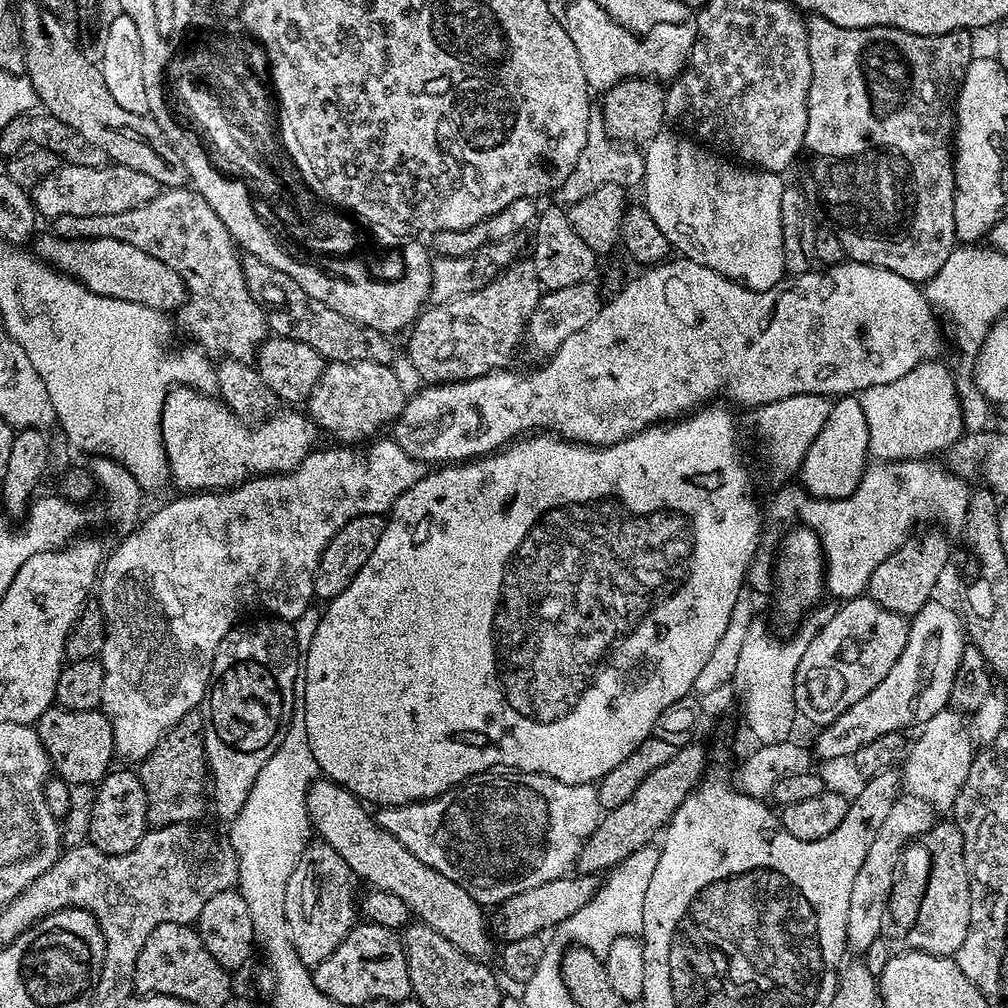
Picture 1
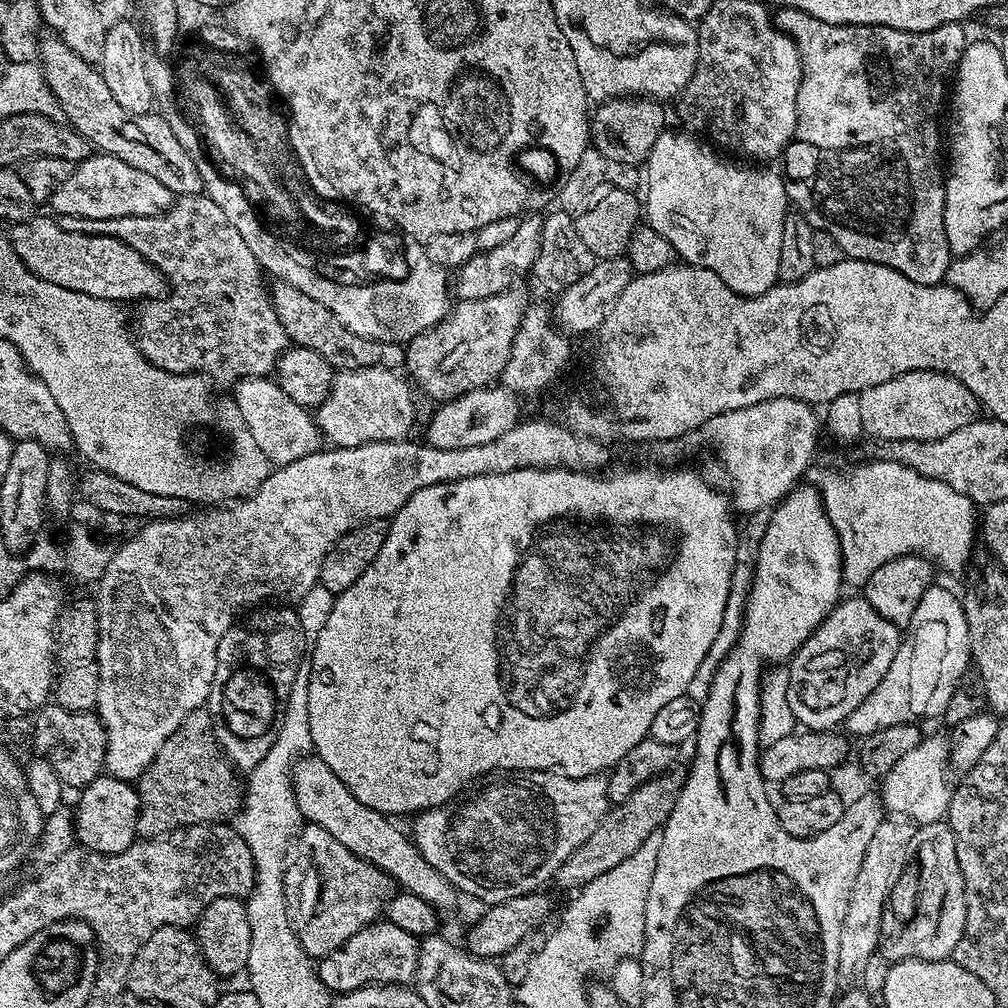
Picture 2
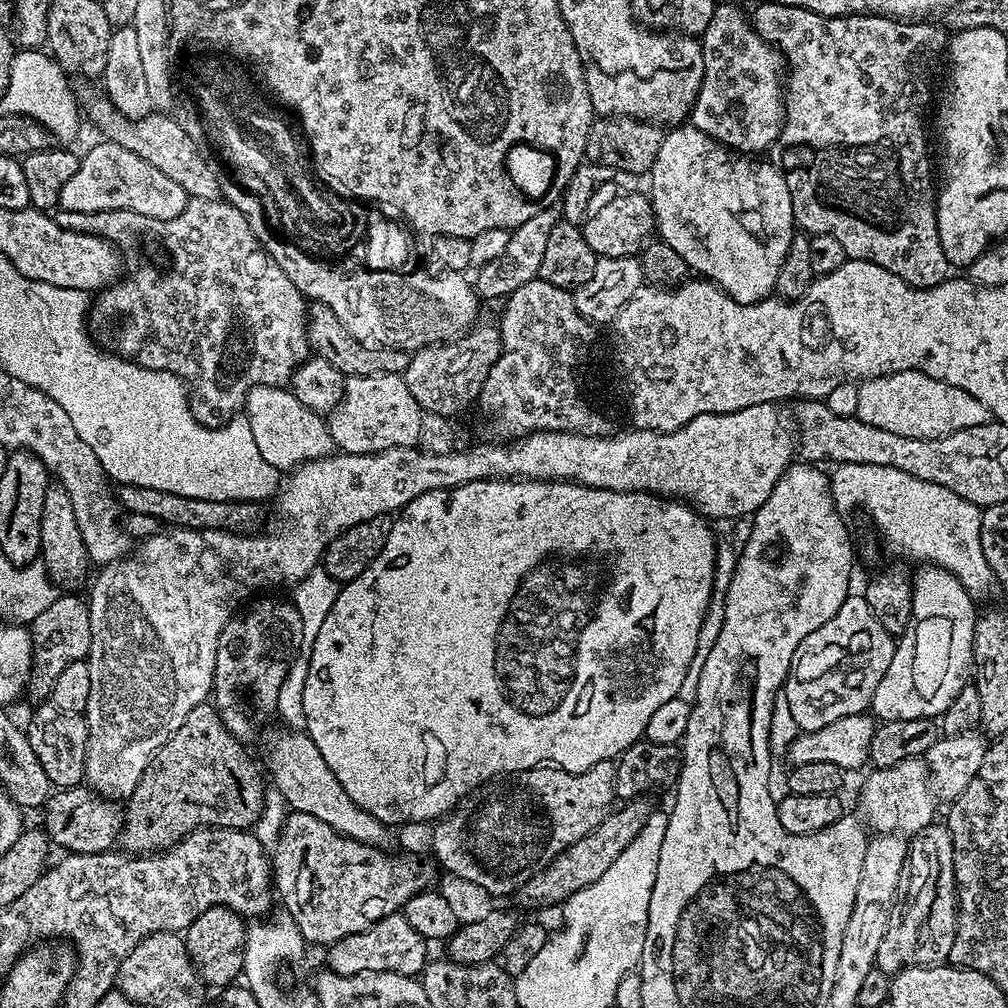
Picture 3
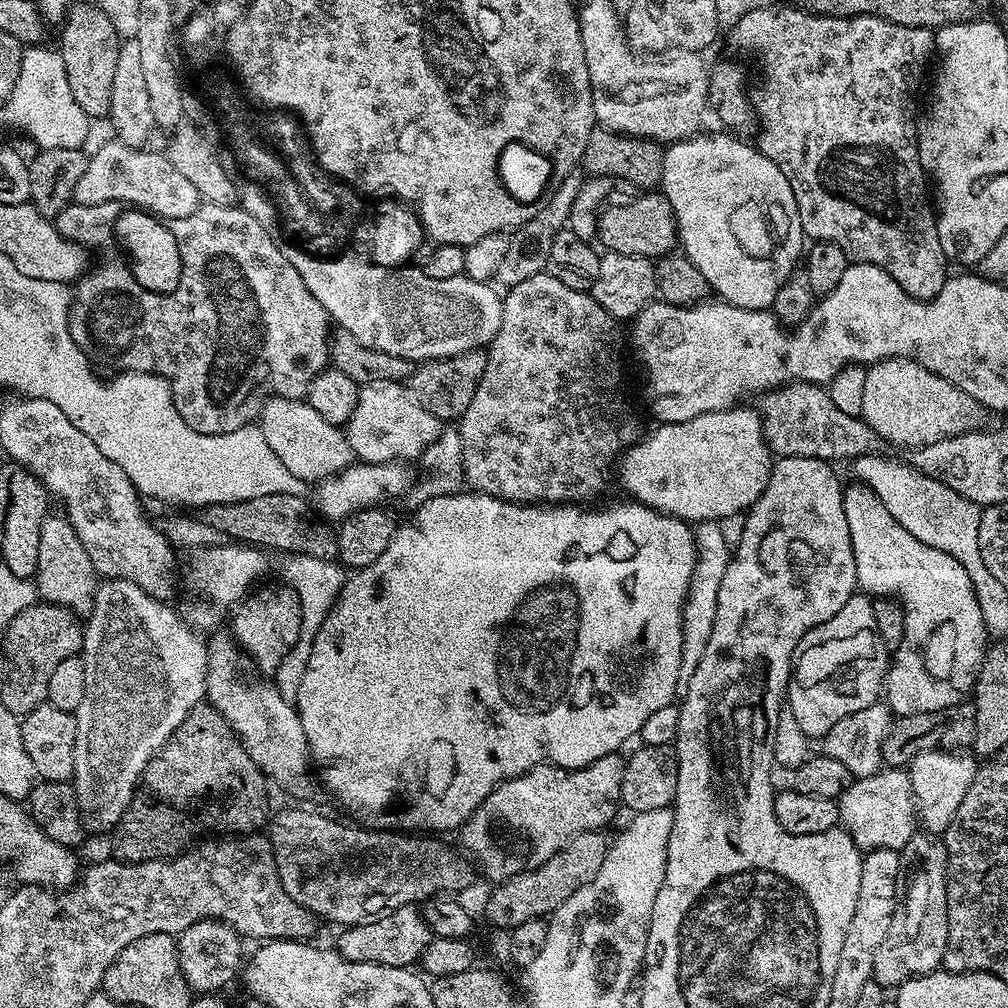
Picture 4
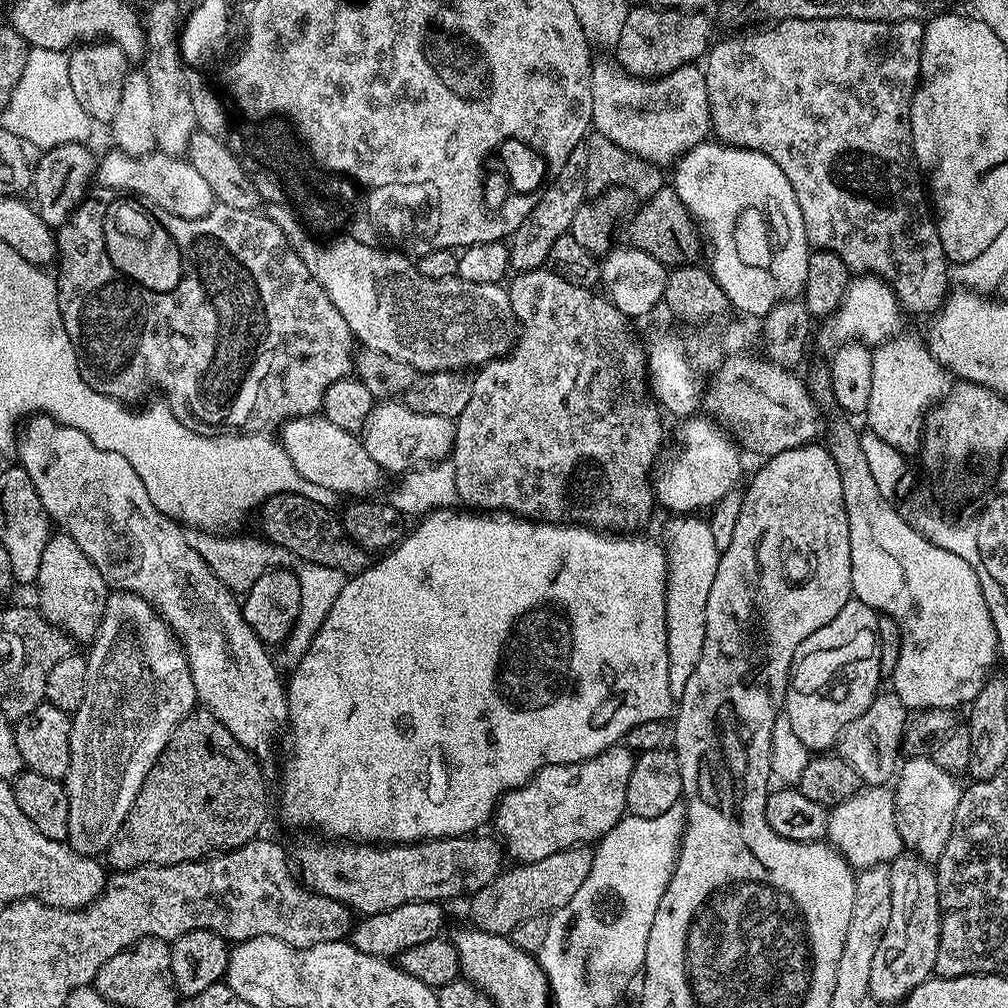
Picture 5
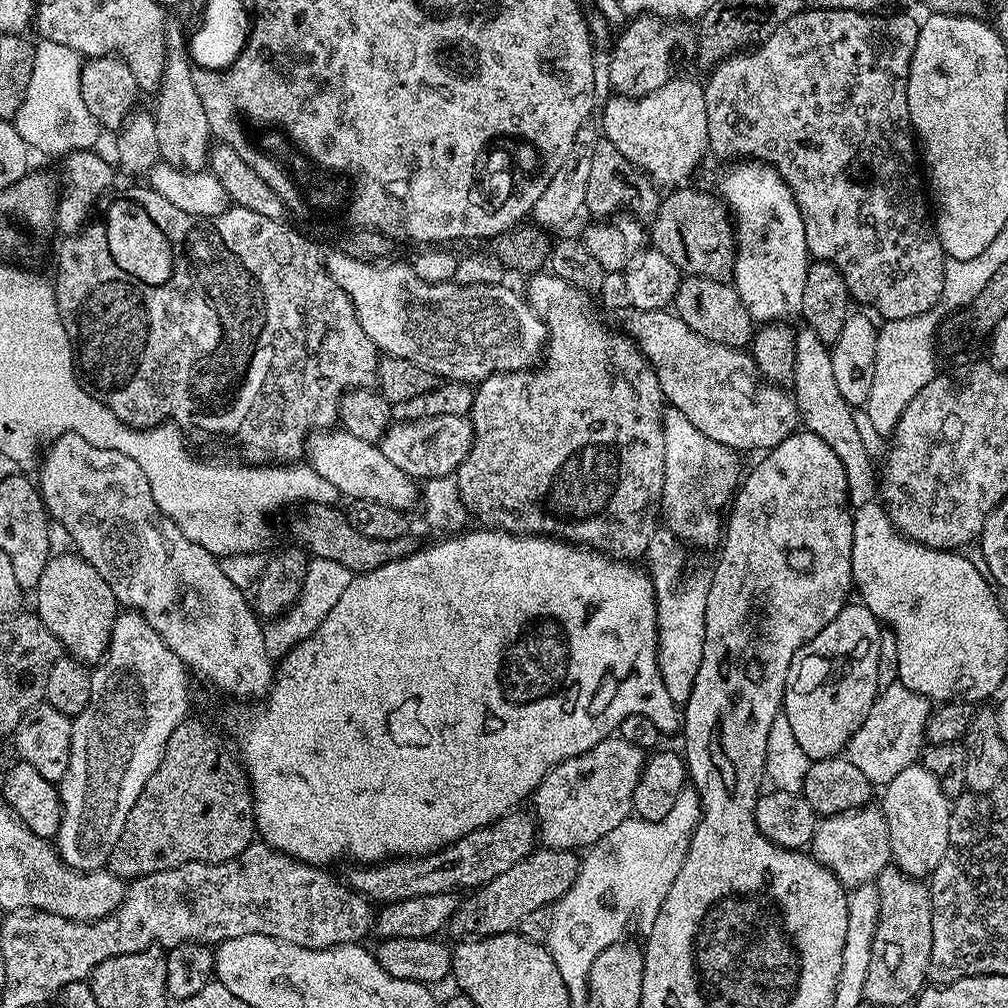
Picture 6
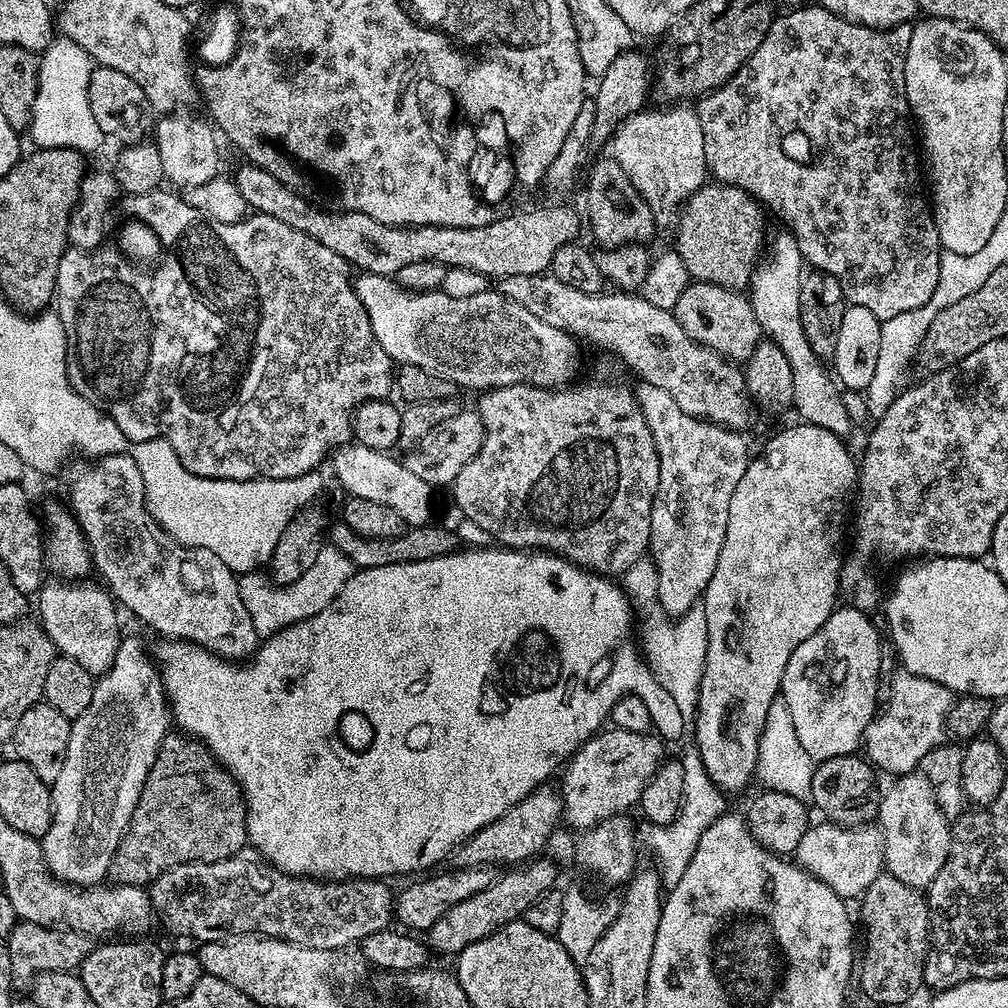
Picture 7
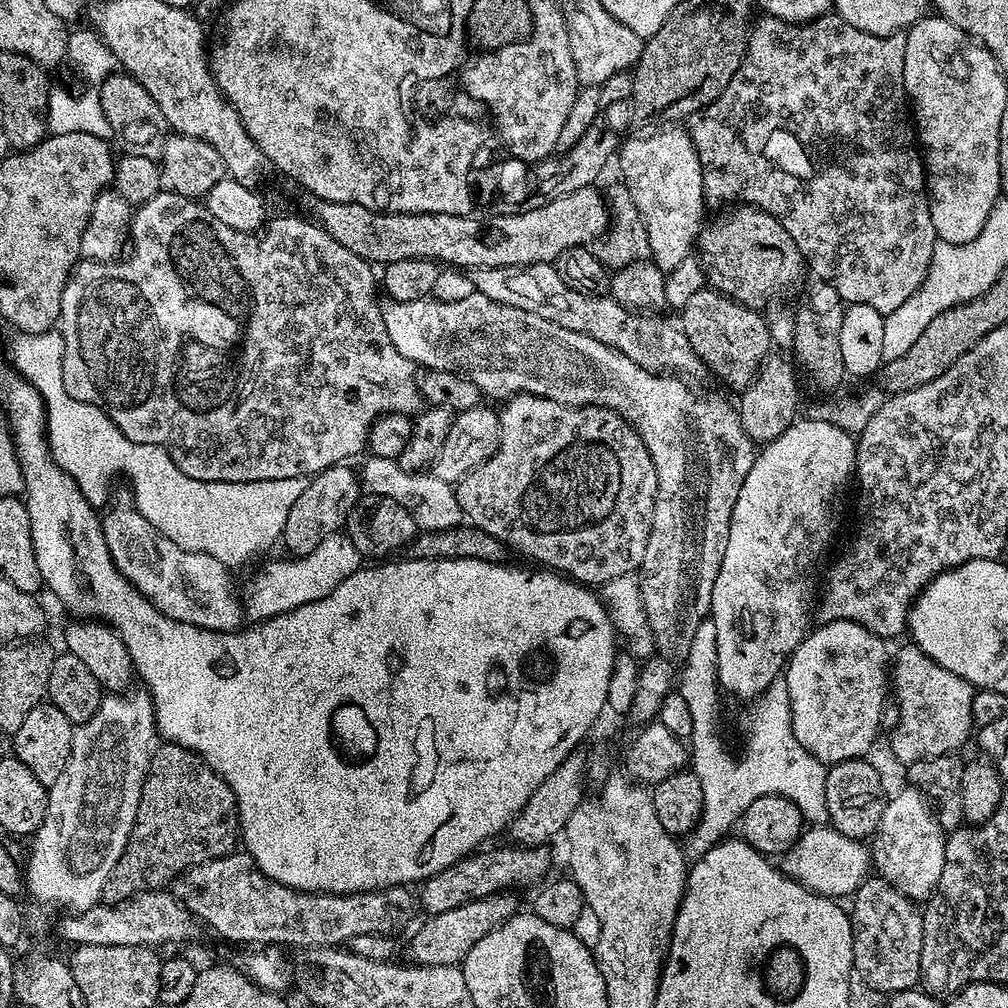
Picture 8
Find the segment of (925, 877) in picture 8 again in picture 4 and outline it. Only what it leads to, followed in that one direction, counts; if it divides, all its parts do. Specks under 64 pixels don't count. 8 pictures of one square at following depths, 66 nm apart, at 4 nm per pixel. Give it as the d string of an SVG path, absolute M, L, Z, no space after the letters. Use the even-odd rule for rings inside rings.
M947 750L923 752L907 765L906 771L915 796L915 811L922 828L924 824L925 833L943 834L948 829L954 814L958 814L958 806L962 806L962 798L966 798L966 790L970 790L970 782L974 782L977 767L975 755Z

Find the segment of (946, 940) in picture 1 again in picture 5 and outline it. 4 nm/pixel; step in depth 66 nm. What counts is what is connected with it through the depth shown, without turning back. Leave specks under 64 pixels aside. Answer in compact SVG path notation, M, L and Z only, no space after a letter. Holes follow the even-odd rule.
M901 854L888 864L890 870L890 922L870 969L868 994L881 1005L899 1005L936 971L940 941L940 899L935 867L915 854Z

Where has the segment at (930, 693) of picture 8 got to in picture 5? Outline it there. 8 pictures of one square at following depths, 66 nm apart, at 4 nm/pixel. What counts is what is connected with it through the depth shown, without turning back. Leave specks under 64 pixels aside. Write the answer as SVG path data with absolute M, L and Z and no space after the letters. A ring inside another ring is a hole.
M895 694L887 695L877 695L869 708L844 728L838 741L838 755L847 764L854 766L865 785L887 785L898 772L896 755L899 757L902 752L906 709Z

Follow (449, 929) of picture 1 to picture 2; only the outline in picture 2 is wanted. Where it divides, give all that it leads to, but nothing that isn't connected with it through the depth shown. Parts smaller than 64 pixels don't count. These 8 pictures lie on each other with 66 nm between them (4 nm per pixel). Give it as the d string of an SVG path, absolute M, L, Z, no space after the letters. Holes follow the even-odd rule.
M315 754L301 756L292 768L292 789L301 817L307 823L322 826L322 830L326 830L326 834L330 834L337 842L342 842L346 850L381 868L403 891L418 894L418 898L422 898L422 902L431 908L443 910L455 906L458 899L456 889L445 876L434 870L434 866L430 866L430 862L426 862L426 858L422 858L409 833L405 829L403 832L396 825L399 823L391 822L378 810L362 806L362 802L350 794L346 782L342 782L342 778L338 778L338 774L326 766L323 758Z

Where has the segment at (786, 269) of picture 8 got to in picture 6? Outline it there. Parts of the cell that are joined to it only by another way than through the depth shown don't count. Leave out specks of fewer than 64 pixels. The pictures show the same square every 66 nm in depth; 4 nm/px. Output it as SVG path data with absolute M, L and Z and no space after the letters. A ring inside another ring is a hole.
M692 186L669 191L661 199L660 208L650 221L650 244L674 262L681 274L719 280L732 267L734 228L724 201L713 193L712 196L708 192L695 192Z

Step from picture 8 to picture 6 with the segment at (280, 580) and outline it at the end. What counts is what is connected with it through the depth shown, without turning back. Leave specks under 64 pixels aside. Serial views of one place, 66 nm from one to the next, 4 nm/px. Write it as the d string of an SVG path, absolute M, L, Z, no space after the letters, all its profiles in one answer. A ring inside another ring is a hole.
M313 559L308 565L306 582L302 586L296 603L286 609L281 616L269 619L263 625L268 657L274 662L278 662L290 650L294 650L294 646L298 646L298 642L302 642L314 630L318 630L322 618L326 618L326 614L330 614L330 610L334 610L338 598L342 598L342 590L346 590L346 586L350 586L353 575L353 572L346 570L346 566L342 566L338 562Z

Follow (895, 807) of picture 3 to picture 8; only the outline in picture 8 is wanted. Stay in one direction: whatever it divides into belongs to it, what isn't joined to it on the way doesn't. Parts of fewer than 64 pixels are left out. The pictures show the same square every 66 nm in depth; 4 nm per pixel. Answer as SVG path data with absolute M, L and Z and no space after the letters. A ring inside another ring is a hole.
M827 825L809 827L798 838L798 842L794 842L792 849L783 853L778 860L780 871L785 872L791 880L797 880L803 888L820 896L833 898L853 895L867 879L871 866L871 853L865 843L846 838Z

